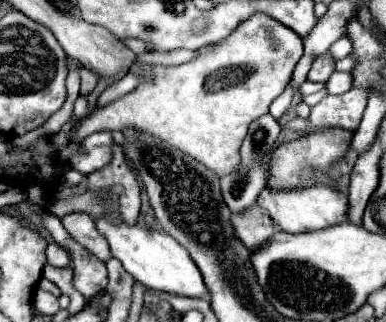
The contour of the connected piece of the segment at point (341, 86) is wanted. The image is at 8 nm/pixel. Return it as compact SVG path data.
M334 71L332 77L330 77L328 83L326 83L326 89L328 89L330 95L346 93L350 87L352 87L352 73L340 73L340 71Z

